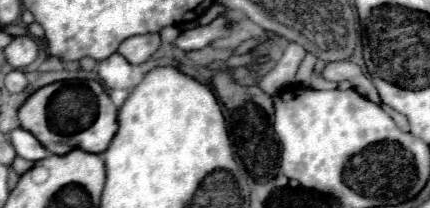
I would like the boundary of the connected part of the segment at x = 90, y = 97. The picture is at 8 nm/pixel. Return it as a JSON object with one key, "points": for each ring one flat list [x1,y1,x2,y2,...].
{"points":[[97,80,53,82,33,92,19,108,21,128,29,130,49,152,65,154,73,148,85,152,103,152,117,132,117,108]]}

